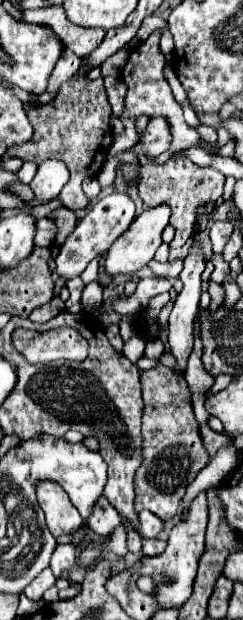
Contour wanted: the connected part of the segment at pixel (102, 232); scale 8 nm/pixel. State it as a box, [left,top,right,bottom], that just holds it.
[55,193,136,281]

